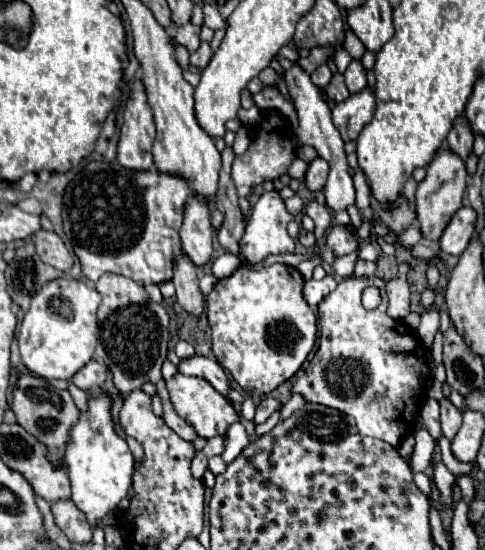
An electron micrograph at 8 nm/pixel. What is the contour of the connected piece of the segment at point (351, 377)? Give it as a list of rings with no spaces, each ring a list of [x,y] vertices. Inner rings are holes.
[[[375,276],[345,278],[337,290],[319,304],[319,350],[303,376],[295,382],[293,392],[303,394],[307,402],[349,414],[355,418],[361,434],[397,446],[405,434],[415,430],[415,398],[423,398],[425,390],[419,382],[419,374],[427,378],[429,368],[425,348],[419,344],[417,334],[401,320],[389,318],[385,308],[385,280]],[[369,286],[381,292],[381,304],[375,310],[365,310],[361,304],[361,294]]]

